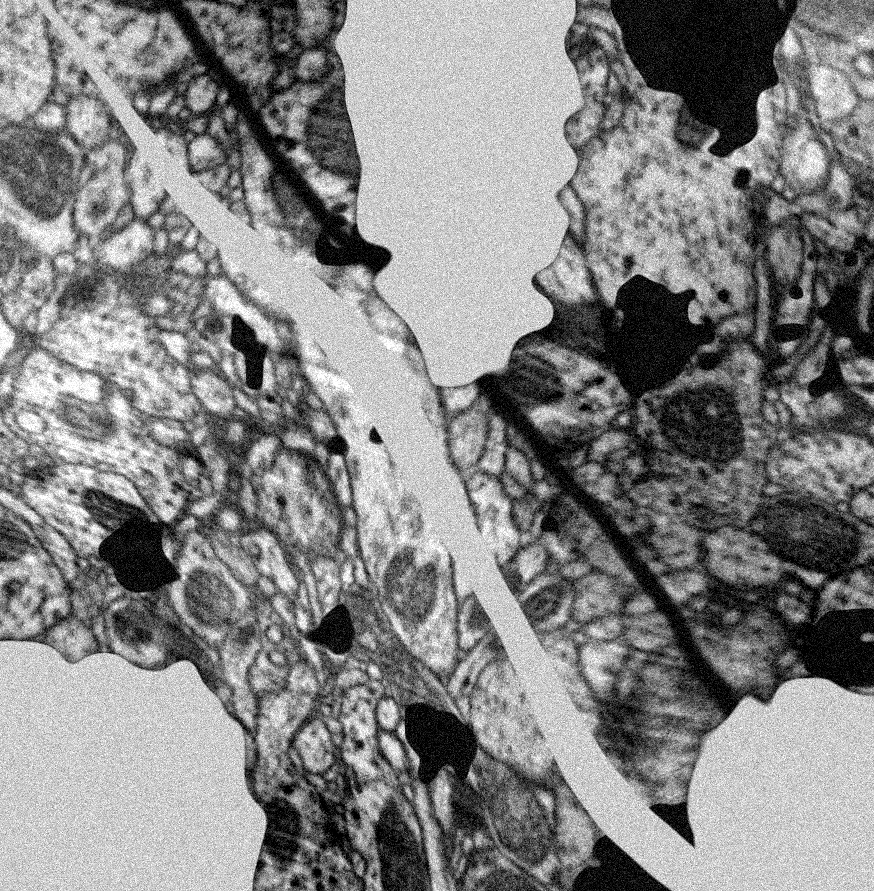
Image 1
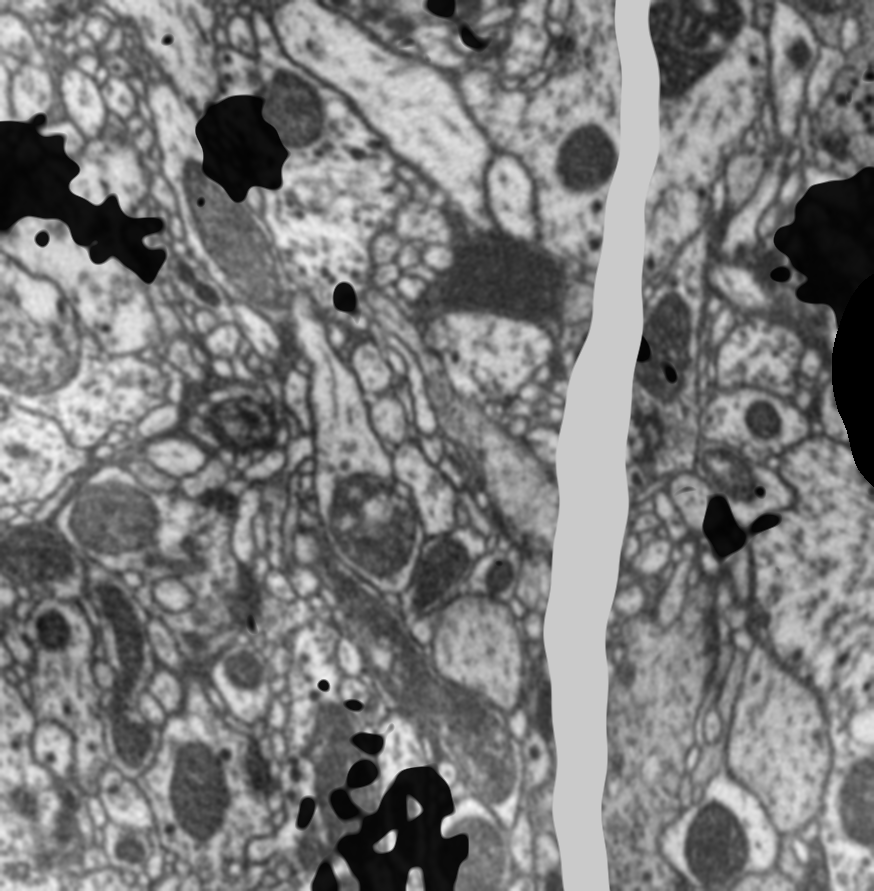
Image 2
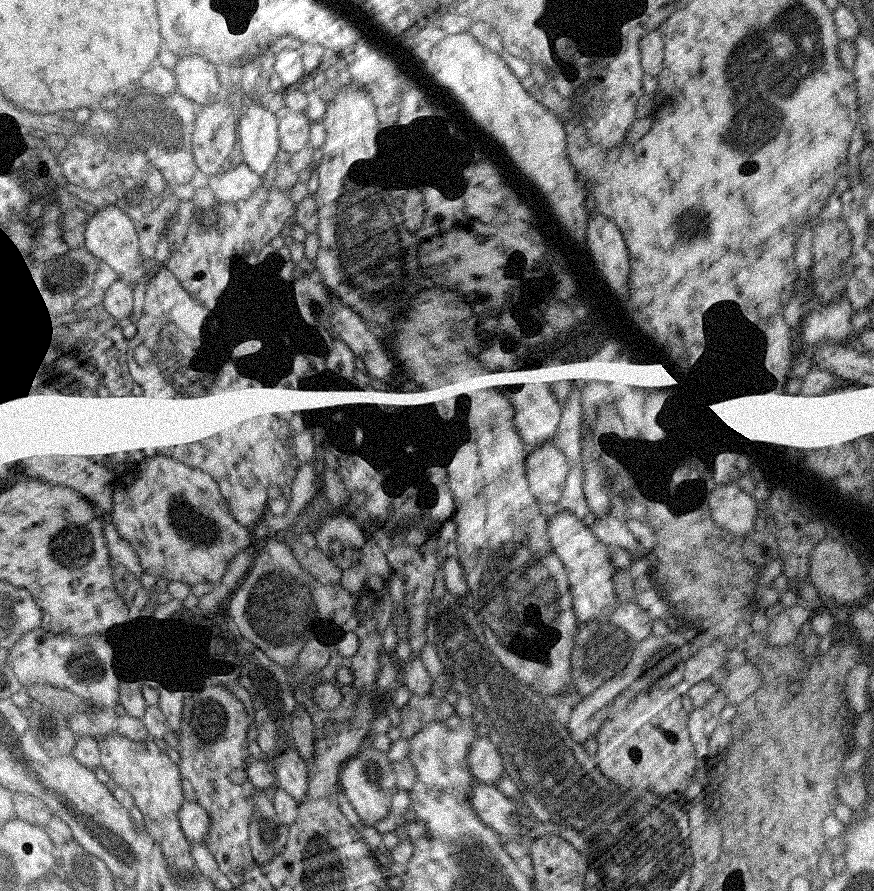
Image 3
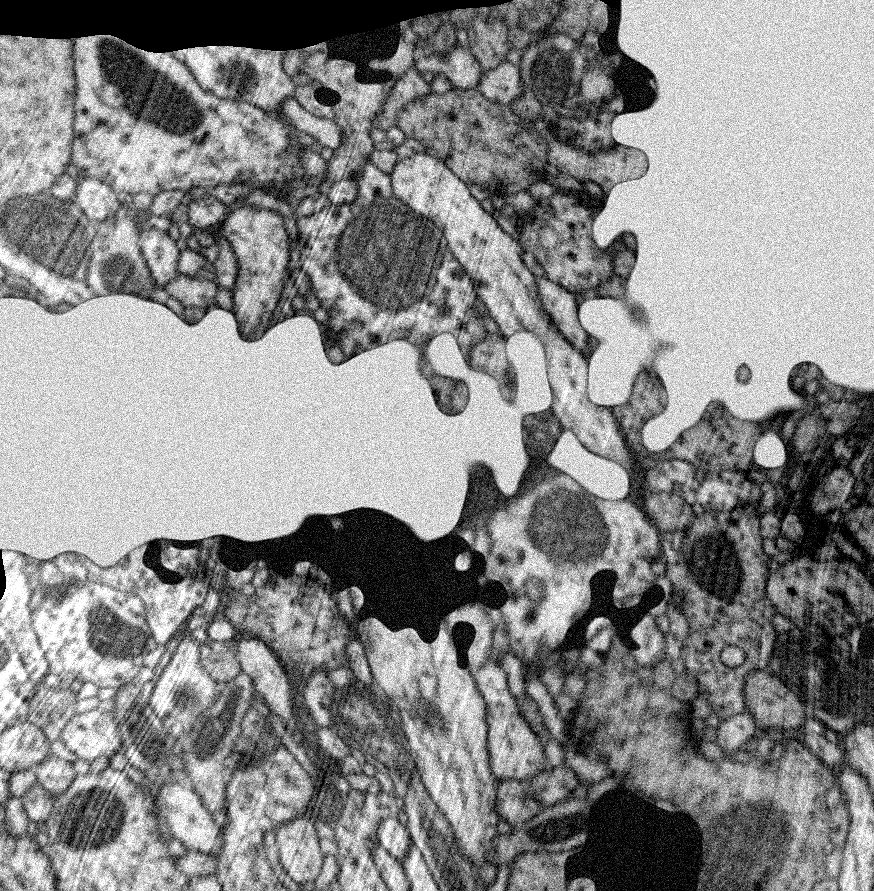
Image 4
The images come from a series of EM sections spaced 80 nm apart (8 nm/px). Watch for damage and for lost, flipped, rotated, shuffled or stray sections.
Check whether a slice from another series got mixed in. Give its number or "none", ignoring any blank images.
none

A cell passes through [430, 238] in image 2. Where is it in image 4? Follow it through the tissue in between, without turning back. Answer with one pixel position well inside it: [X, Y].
[499, 371]

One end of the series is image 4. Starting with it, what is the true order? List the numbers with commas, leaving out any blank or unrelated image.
4, 1, 3, 2

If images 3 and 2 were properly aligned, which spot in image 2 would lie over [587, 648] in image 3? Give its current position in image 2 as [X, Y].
[430, 563]

